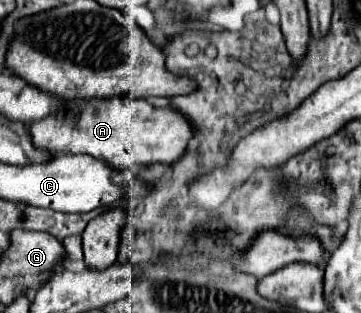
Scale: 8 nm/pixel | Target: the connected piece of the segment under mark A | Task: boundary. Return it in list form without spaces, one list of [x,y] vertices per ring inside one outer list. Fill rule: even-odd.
[[[108,98],[108,100],[76,100],[72,102],[72,110],[78,110],[76,116],[52,116],[42,122],[34,122],[30,126],[30,134],[34,138],[34,146],[44,146],[54,154],[90,154],[98,160],[108,162],[112,168],[132,168],[134,164],[174,164],[180,160],[180,154],[186,154],[190,140],[194,138],[190,120],[172,106],[154,108],[146,100],[130,100],[130,98]]]

